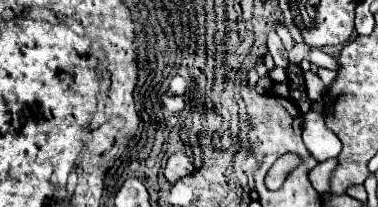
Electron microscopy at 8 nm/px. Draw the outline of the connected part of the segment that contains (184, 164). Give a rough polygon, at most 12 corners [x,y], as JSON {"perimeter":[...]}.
{"perimeter":[[175,152],[165,166],[165,178],[173,184],[193,170],[183,152]]}

